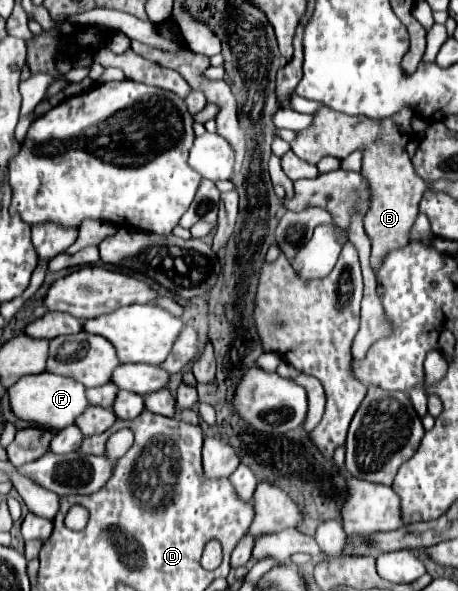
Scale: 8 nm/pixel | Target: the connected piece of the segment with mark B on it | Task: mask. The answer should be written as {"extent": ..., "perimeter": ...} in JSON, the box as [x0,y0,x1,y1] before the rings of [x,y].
{"extent":[291,107,427,269],"perimeter":[[[409,107],[399,109],[395,115],[385,119],[369,119],[363,115],[345,115],[333,109],[319,109],[313,115],[311,127],[297,131],[297,137],[291,141],[291,151],[309,163],[317,163],[325,155],[347,157],[353,151],[363,153],[361,175],[369,183],[371,191],[371,207],[365,215],[365,231],[373,243],[371,265],[377,269],[381,263],[381,255],[391,251],[393,247],[401,247],[409,243],[409,231],[419,213],[419,201],[427,189],[427,183],[417,175],[411,157],[405,151],[405,145],[413,137],[413,111]]]}

